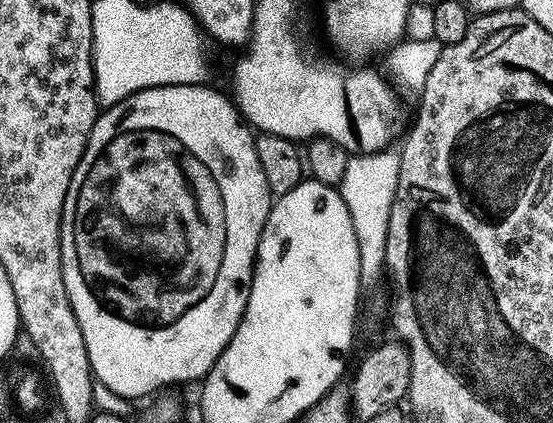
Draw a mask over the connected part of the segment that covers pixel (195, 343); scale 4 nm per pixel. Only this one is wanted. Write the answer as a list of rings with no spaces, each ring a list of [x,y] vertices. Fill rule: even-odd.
[[[164,84],[153,88],[146,88],[133,93],[118,104],[111,104],[99,115],[94,124],[92,134],[86,143],[84,154],[72,174],[72,182],[68,186],[68,194],[64,198],[64,210],[62,211],[62,273],[64,274],[64,286],[68,290],[68,298],[72,310],[76,314],[76,322],[80,326],[80,334],[84,338],[84,346],[88,350],[90,370],[95,379],[108,389],[120,396],[125,396],[131,402],[137,401],[137,396],[149,397],[159,390],[166,390],[169,384],[186,384],[189,380],[201,381],[210,372],[212,365],[218,360],[218,355],[228,346],[232,334],[238,329],[238,323],[242,321],[242,315],[246,309],[246,303],[250,297],[250,287],[254,281],[254,266],[258,259],[258,243],[262,237],[262,231],[266,225],[266,219],[270,213],[272,197],[268,190],[268,182],[264,178],[264,170],[260,170],[260,158],[256,158],[256,146],[254,145],[255,133],[248,127],[247,121],[240,115],[233,99],[214,88],[206,88],[201,84]]]

